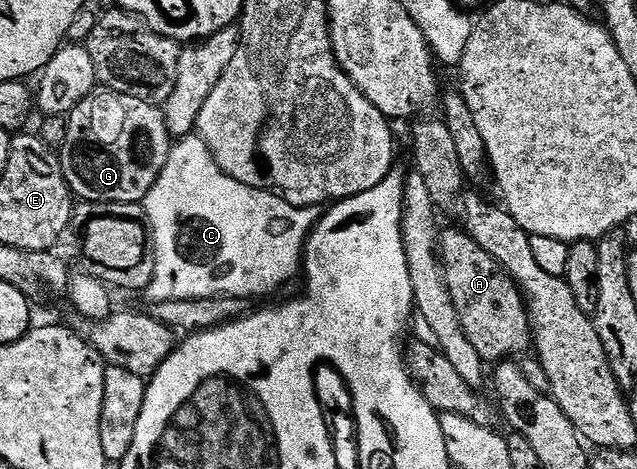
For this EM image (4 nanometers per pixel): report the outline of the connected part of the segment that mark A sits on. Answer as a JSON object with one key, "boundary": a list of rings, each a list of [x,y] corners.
{"boundary":[[[462,228],[443,229],[439,233],[438,257],[442,259],[448,292],[459,313],[464,334],[486,364],[497,364],[511,356],[521,355],[526,352],[521,350],[529,346],[531,349],[530,311],[521,287],[514,282],[509,271],[488,256],[488,252],[484,252],[484,248],[480,248],[480,244],[476,244],[476,240],[472,240]]]}

